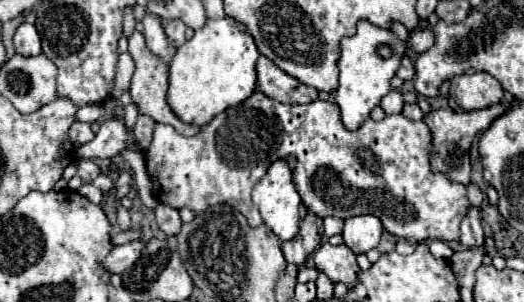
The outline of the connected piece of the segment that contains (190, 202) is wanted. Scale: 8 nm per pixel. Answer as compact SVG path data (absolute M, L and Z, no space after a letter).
M256 89L246 101L242 101L240 105L236 107L230 107L224 111L224 121L220 123L218 117L214 117L210 123L206 123L200 133L192 135L192 137L184 137L180 133L176 133L170 125L162 125L158 123L154 127L154 137L152 137L152 143L150 147L144 151L144 159L146 159L146 171L152 179L152 193L156 195L156 199L164 205L170 205L174 209L182 209L182 207L188 207L194 211L194 215L198 213L204 213L210 205L216 205L216 203L226 203L234 209L238 209L250 223L250 227L258 227L260 223L254 223L254 203L250 199L250 193L252 193L252 187L264 177L266 169L276 161L276 159L284 159L288 165L290 165L290 171L292 171L292 179L294 179L294 185L296 185L296 191L300 193L302 197L302 203L306 205L306 209L318 217L340 217L340 219L348 219L348 217L356 217L356 215L364 215L364 213L370 213L370 215L376 215L380 217L380 221L384 223L384 229L396 237L404 237L406 241L410 243L422 243L426 239L440 239L440 241L458 241L460 239L460 221L464 219L464 215L468 213L468 207L470 207L470 201L468 201L468 195L466 195L466 187L464 185L458 185L454 181L450 181L450 177L446 177L446 173L434 173L432 167L430 167L430 153L432 153L432 133L428 129L428 125L424 121L410 121L406 119L404 115L386 115L382 121L372 121L368 119L360 129L356 131L348 131L344 125L342 125L342 119L340 119L340 109L336 103L330 103L330 101L312 101L308 105L282 105L278 101L272 101L268 95L264 95L260 89Z

